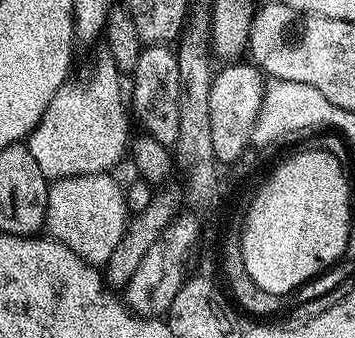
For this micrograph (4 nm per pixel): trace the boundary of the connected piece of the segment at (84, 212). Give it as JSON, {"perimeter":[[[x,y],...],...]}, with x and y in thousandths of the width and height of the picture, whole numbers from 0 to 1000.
{"perimeter":[[[296,509],[180,524],[149,536],[135,562],[127,683],[149,707],[200,734],[239,781],[296,787],[355,689],[355,574],[346,547],[332,547],[315,524]]]}

